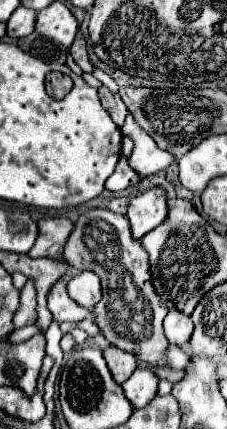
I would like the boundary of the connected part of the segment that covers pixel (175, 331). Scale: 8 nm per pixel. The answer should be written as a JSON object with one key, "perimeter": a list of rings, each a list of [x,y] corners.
{"perimeter":[[[170,310],[168,316],[164,318],[164,334],[170,344],[186,348],[192,332],[194,332],[194,324],[192,324],[190,316],[186,316],[178,310]]]}

